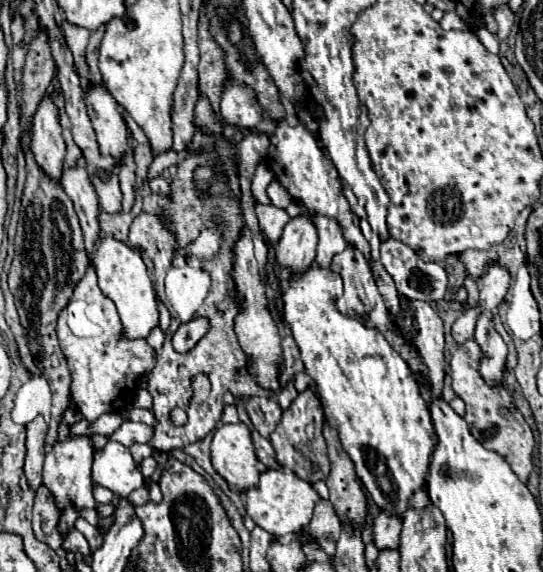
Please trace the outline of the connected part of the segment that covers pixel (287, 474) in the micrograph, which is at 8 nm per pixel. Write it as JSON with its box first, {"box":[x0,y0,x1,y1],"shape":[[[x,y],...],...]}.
{"box":[246,469,320,537],"shape":[[[268,469],[260,473],[258,485],[246,491],[246,511],[258,527],[266,529],[274,537],[282,537],[284,533],[298,533],[308,525],[318,499],[320,495],[312,489],[312,485],[300,481],[292,471]]]}

